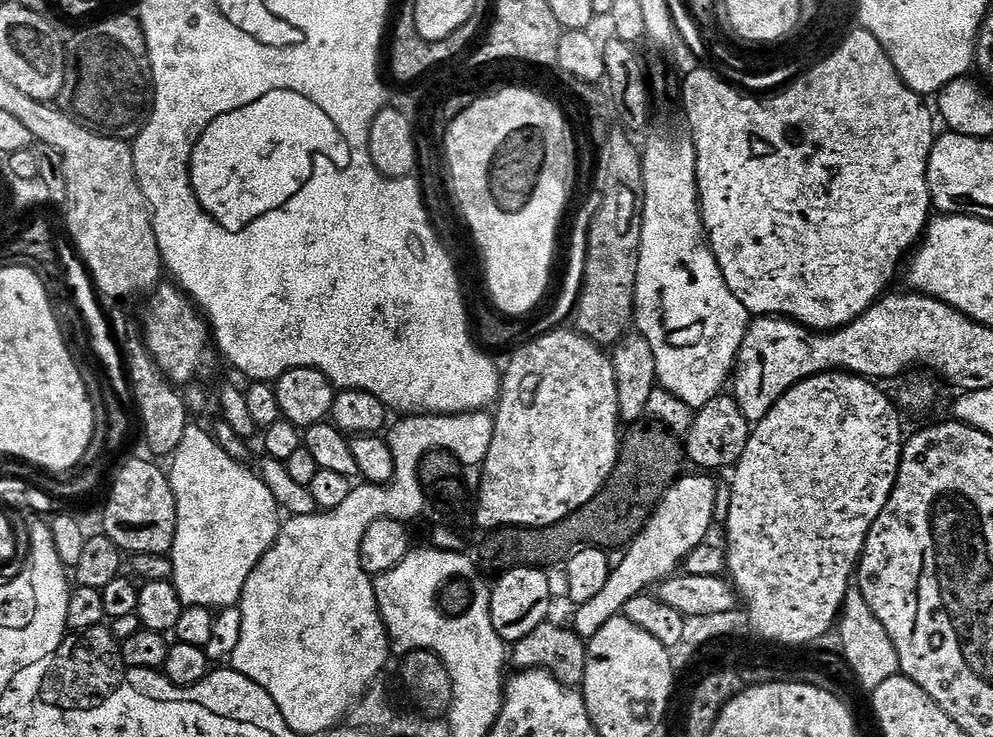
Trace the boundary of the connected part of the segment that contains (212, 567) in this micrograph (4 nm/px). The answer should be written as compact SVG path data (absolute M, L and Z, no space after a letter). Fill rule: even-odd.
M194 422L186 428L170 463L168 473L176 508L175 538L168 555L172 561L171 583L184 607L209 610L235 607L245 582L276 541L282 523L281 509L262 478L255 471L248 472L241 461L230 458L228 452L214 442L211 433Z

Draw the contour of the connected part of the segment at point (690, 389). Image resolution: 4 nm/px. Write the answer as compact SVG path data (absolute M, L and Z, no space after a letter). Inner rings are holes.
M678 200L678 204L680 212L676 212L676 236L672 236L672 228L668 228L666 234L662 234L662 228L642 228L633 323L637 333L652 348L659 387L693 410L699 410L721 395L725 384L727 387L752 316L734 297L722 276L708 245L699 200Z

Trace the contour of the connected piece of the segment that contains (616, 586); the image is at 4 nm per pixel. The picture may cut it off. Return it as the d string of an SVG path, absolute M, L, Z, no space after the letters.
M681 475L659 497L660 505L653 510L648 525L631 537L630 543L623 549L624 557L617 564L615 561L609 571L606 586L602 586L602 591L590 598L590 602L575 609L574 630L581 640L591 640L594 634L598 634L598 630L602 630L602 626L606 626L606 622L610 622L610 618L621 615L630 598L647 593L668 577L677 575L689 554L709 539L708 531L716 516L716 484L711 480L711 475L696 475L698 476Z

